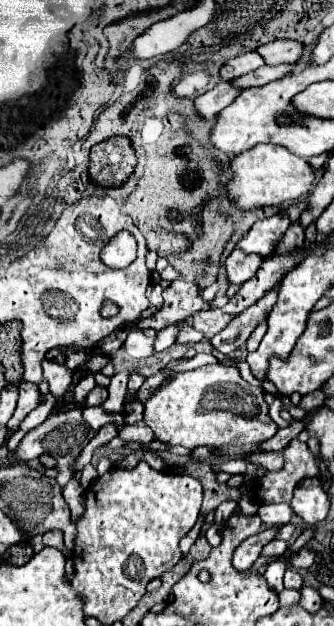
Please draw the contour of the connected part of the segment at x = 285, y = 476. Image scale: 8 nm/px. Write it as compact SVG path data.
M294 437L284 449L284 467L274 473L266 473L250 485L258 503L290 503L296 483L304 477L318 475L318 465L312 451L304 441Z

